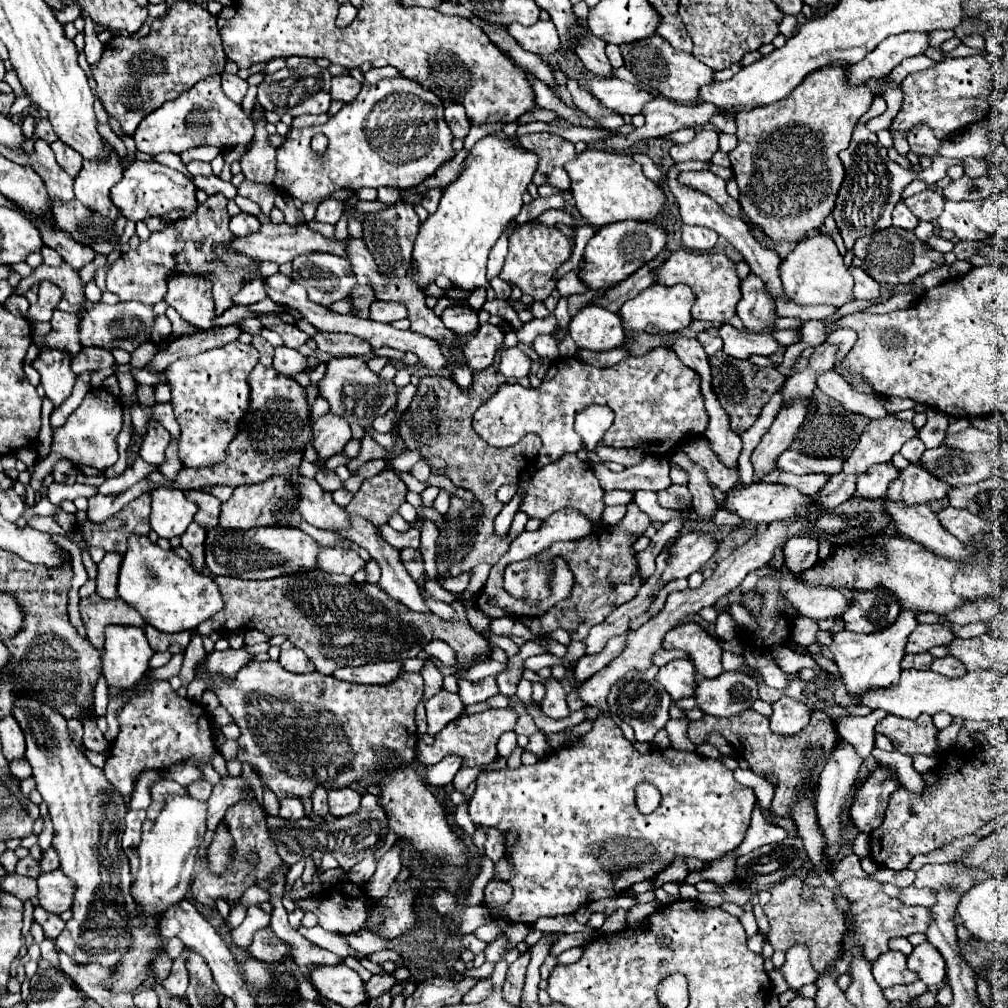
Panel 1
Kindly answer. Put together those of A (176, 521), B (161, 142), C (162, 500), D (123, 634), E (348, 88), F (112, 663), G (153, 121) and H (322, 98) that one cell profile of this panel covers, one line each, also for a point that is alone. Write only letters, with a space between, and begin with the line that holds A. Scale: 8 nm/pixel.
A C
B G
D F
E
H

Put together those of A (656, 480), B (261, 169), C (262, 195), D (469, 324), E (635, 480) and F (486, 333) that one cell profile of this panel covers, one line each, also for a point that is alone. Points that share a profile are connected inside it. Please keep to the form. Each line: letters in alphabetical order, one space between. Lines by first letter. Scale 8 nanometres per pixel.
A E
B
C
D
F

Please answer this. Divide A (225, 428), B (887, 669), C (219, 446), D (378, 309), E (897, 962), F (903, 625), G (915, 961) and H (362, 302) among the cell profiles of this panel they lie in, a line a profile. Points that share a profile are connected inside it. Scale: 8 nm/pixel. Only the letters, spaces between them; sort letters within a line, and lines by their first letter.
A C
B F
D
E
G
H

